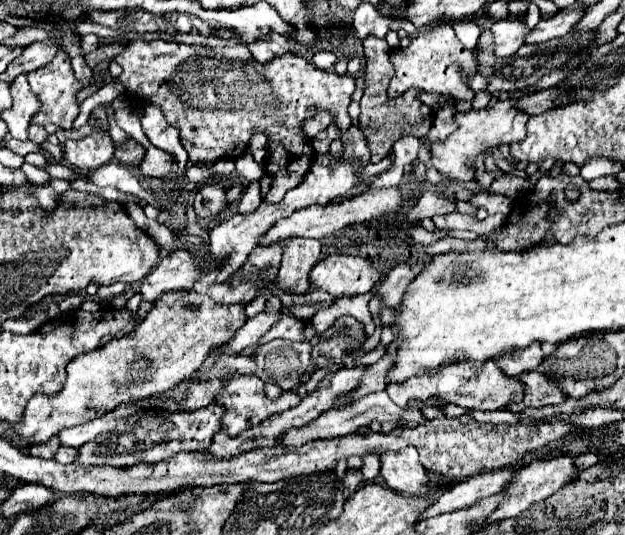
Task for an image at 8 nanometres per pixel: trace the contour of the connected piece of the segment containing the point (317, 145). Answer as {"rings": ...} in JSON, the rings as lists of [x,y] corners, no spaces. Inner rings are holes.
{"rings":[[[339,134],[333,137],[324,137],[318,139],[315,136],[315,138],[311,139],[314,152],[318,155],[327,153],[329,151],[331,142],[333,142],[333,140],[336,140],[337,138],[339,138]]]}

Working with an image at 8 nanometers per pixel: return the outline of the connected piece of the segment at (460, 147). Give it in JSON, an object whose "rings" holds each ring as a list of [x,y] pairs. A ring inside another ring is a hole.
{"rings":[[[523,90],[513,92],[507,100],[499,100],[495,106],[481,108],[481,110],[471,110],[467,114],[455,114],[455,124],[457,130],[443,142],[443,144],[433,144],[431,148],[431,162],[433,166],[443,172],[449,178],[459,178],[459,180],[475,180],[475,156],[483,154],[491,146],[497,144],[509,144],[509,142],[519,142],[525,138],[525,124],[529,120],[529,114],[521,108],[517,108],[519,100],[527,96]]]}

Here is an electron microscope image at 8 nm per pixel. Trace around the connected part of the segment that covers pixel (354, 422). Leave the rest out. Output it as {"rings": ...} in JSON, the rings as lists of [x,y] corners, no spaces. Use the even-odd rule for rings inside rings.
{"rings":[[[375,392],[375,394],[369,394],[369,396],[359,398],[357,402],[353,402],[351,406],[345,406],[341,410],[327,410],[319,418],[315,418],[313,422],[309,422],[307,426],[287,430],[283,434],[283,444],[285,446],[301,446],[301,444],[311,442],[311,440],[347,436],[347,434],[355,432],[361,426],[369,426],[373,420],[379,420],[379,422],[385,422],[385,420],[395,420],[395,422],[397,420],[407,420],[407,422],[411,422],[411,426],[415,426],[415,424],[423,424],[427,418],[423,416],[423,410],[421,408],[399,408],[397,404],[393,404],[393,400],[389,400],[387,392]]]}

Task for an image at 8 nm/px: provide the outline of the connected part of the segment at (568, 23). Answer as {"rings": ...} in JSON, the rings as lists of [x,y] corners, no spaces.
{"rings":[[[575,2],[571,8],[559,10],[553,18],[541,20],[531,30],[531,34],[525,38],[525,42],[535,44],[535,42],[551,40],[551,38],[563,38],[565,34],[569,34],[575,28],[575,24],[581,20],[581,16],[585,16],[585,10],[587,10],[587,6],[581,2]]]}

